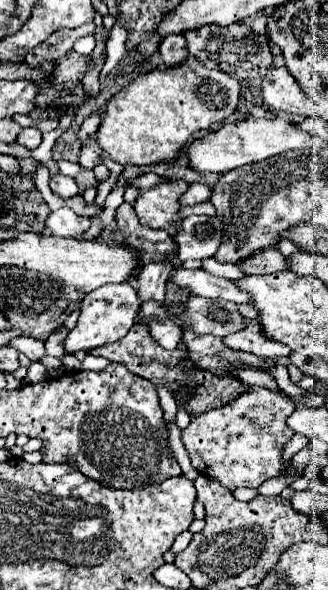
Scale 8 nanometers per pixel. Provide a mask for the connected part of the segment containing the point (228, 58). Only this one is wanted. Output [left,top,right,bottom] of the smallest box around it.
[183,24,275,70]

